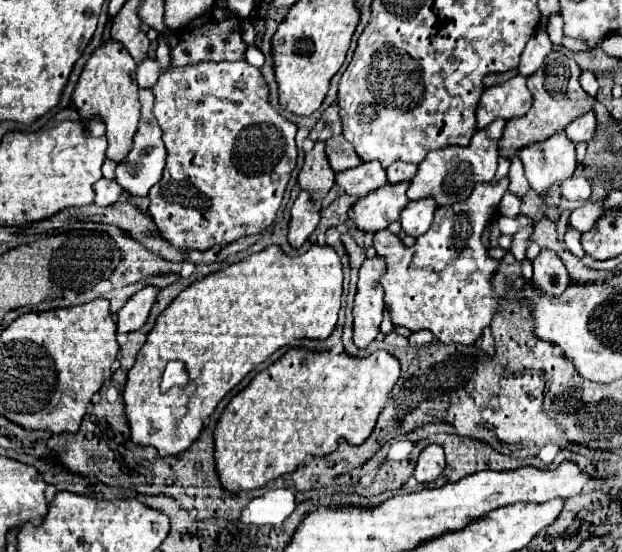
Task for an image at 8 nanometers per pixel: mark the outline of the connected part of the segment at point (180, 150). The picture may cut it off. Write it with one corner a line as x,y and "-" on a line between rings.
242,60
170,68
158,78
152,92
154,116
162,128
162,140
168,150
164,174
148,194
150,216
160,236
176,244
176,248
208,250
268,228
280,208
286,184
296,166
298,150
294,144
296,124
272,108
268,98
270,88
260,70

